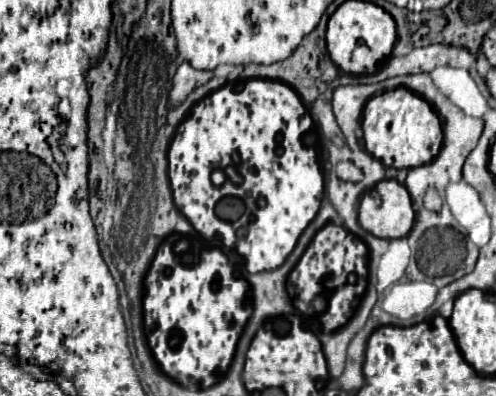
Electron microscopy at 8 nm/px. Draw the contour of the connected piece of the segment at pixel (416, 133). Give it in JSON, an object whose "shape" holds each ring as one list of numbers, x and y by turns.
{"shape":[[398,87,372,97,362,115,364,147,386,167,412,169,432,161,442,145,442,127,436,111,416,93]]}

